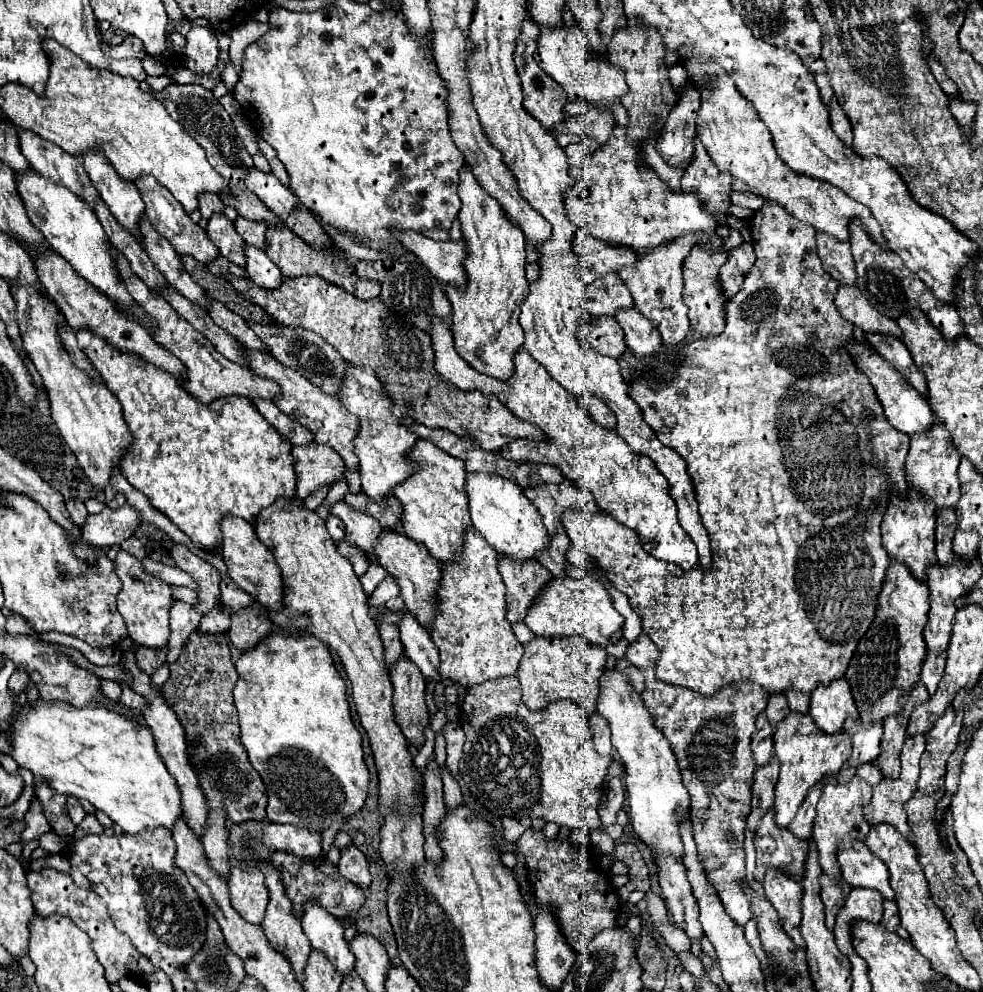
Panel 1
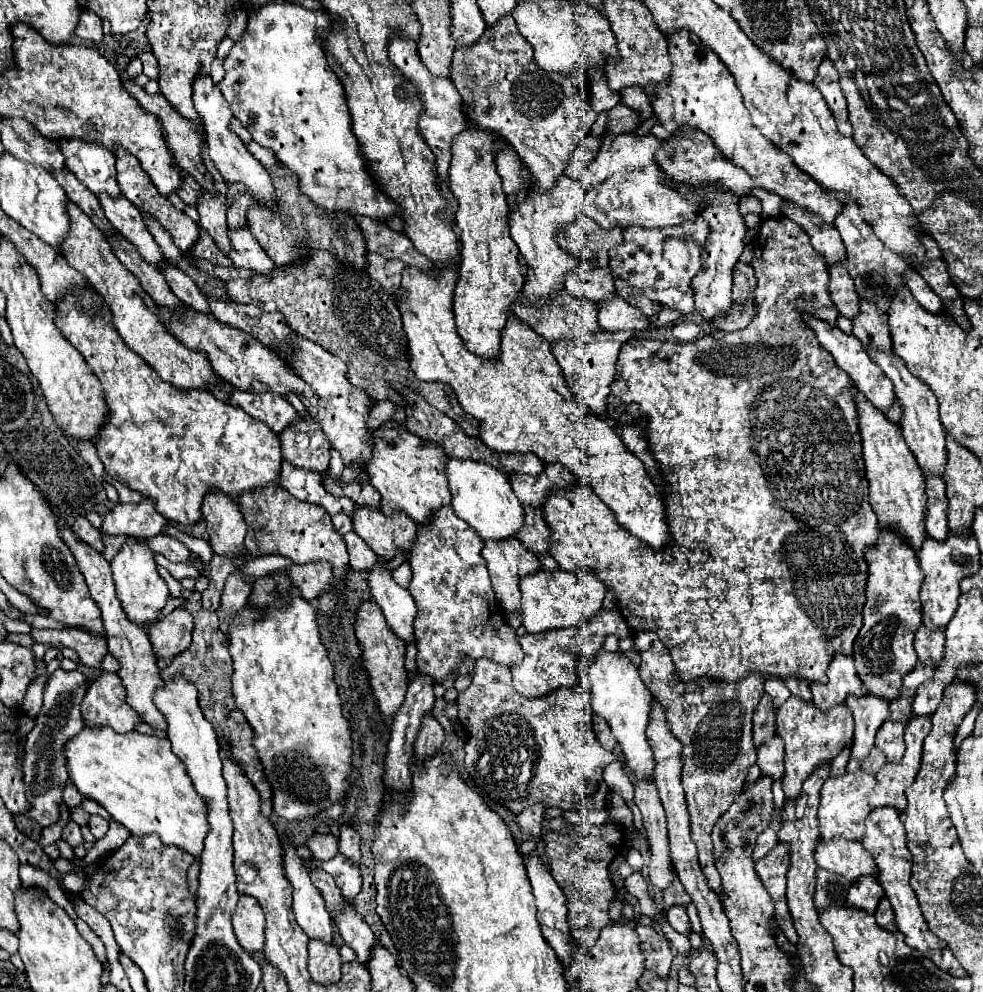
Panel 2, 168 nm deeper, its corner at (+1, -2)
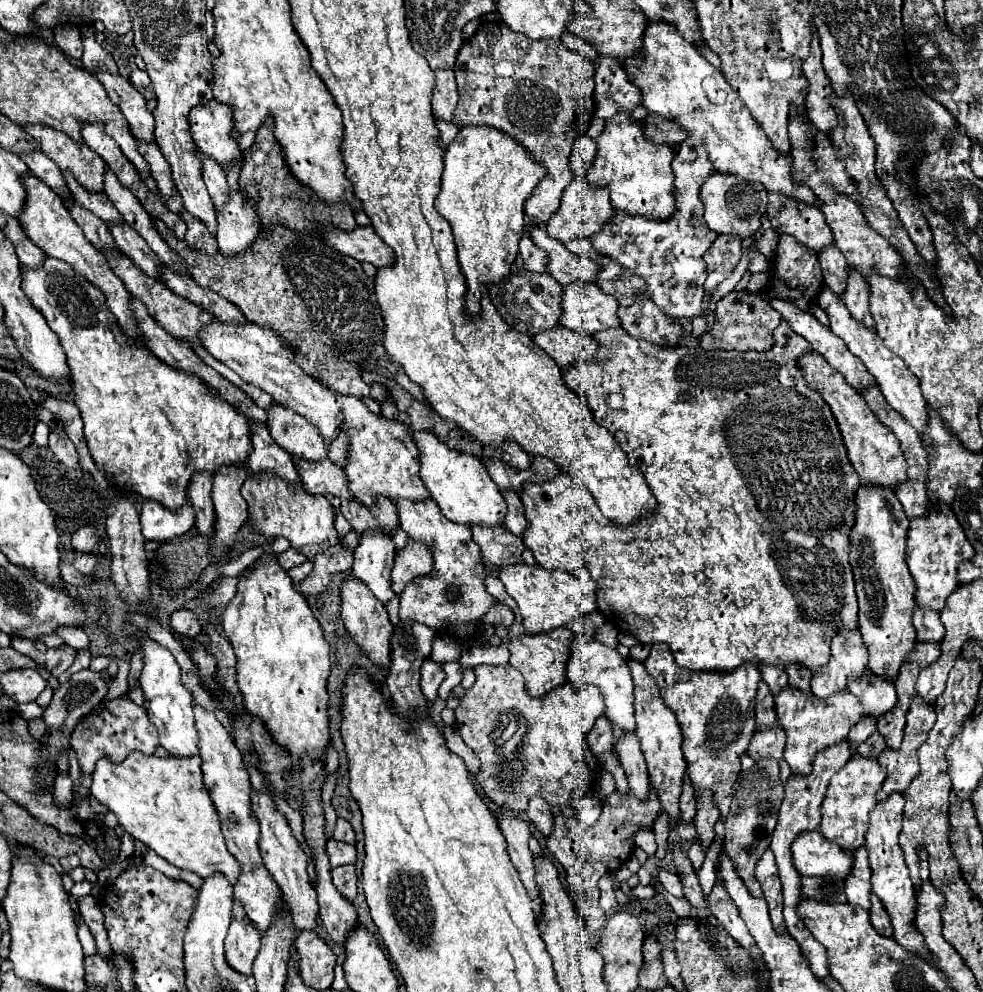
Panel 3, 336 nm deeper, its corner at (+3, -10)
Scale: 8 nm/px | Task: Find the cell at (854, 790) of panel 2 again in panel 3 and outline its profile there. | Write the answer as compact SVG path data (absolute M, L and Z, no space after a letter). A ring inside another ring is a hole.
M856 754L856 760L850 758L846 762L846 766L842 766L840 772L836 772L836 776L832 776L832 780L828 784L826 798L820 806L820 812L822 812L820 832L822 832L822 836L826 840L838 844L844 850L850 850L850 852L860 848L864 844L864 834L868 828L868 814L876 806L874 794L882 786L884 778L886 778L886 772L878 766L876 760L864 758L860 754Z

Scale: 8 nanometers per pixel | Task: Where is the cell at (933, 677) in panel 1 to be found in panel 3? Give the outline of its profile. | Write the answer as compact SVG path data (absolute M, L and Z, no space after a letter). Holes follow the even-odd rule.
M924 608L914 610L914 628L918 632L918 642L940 644L944 640L944 626L938 612L924 612Z

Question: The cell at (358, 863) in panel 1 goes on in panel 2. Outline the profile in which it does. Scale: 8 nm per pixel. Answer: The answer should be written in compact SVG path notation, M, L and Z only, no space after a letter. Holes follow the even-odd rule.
M348 824L340 826L340 844L338 846L340 846L340 854L346 856L350 862L354 862L354 864L360 862L360 836L352 826L348 826Z

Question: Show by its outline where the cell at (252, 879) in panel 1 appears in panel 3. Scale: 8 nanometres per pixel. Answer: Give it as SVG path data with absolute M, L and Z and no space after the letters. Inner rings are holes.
M250 918L232 920L230 932L226 936L226 960L242 974L252 972L252 964L260 952L262 932L254 926Z

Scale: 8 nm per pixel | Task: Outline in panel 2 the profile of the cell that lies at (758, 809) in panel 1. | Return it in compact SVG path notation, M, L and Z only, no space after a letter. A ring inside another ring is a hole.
M774 736L770 742L758 746L758 766L762 770L762 774L770 774L772 778L782 776L784 772L784 748L782 748L782 740L778 736Z

